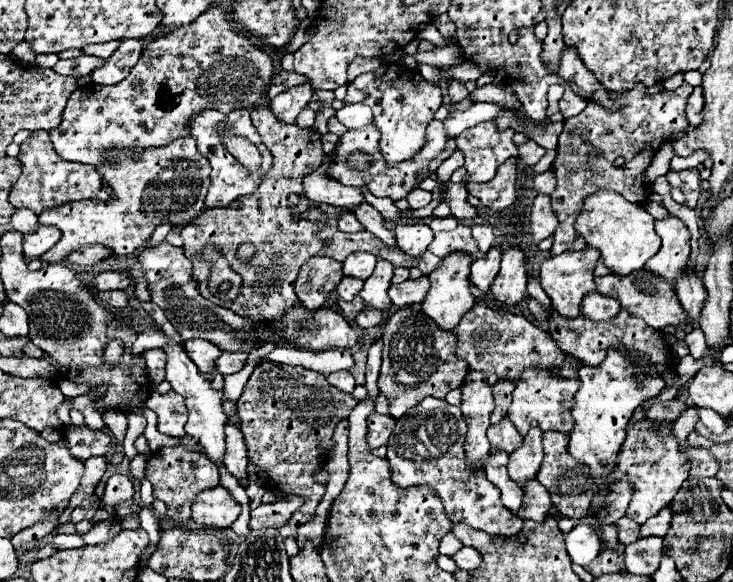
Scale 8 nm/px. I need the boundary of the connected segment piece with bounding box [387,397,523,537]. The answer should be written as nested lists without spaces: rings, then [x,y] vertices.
[[[435,397],[423,399],[417,407],[409,409],[401,419],[397,419],[393,435],[387,441],[387,459],[391,463],[393,483],[397,487],[433,487],[439,493],[445,513],[453,525],[465,523],[489,535],[517,535],[523,527],[523,521],[501,503],[501,493],[485,479],[479,467],[467,463],[463,451],[465,433],[467,425],[459,407]]]

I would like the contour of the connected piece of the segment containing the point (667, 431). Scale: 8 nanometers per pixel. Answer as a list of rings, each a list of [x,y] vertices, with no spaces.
[[[649,419],[627,425],[627,437],[621,445],[619,457],[615,461],[615,471],[625,471],[625,479],[633,487],[631,503],[627,507],[627,517],[643,525],[649,517],[657,515],[661,507],[667,507],[683,481],[689,477],[691,459],[687,453],[679,451],[677,439],[671,435],[673,423],[651,423]]]

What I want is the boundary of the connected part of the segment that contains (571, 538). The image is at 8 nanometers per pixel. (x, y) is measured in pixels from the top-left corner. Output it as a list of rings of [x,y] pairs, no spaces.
[[[579,523],[567,533],[567,553],[577,565],[589,565],[601,551],[601,535],[591,523]]]

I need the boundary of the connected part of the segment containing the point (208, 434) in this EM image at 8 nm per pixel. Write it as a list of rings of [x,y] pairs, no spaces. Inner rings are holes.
[[[145,331],[145,333],[141,333],[133,343],[133,355],[141,355],[143,351],[153,349],[153,347],[161,347],[161,349],[167,351],[167,381],[171,383],[173,391],[177,391],[179,395],[185,397],[185,403],[187,403],[187,409],[189,409],[189,421],[185,425],[187,435],[197,437],[199,443],[205,447],[209,459],[213,463],[221,465],[223,455],[225,455],[225,433],[223,433],[223,429],[225,429],[225,423],[227,423],[227,415],[223,411],[223,389],[215,391],[211,387],[211,379],[203,377],[197,371],[195,363],[185,355],[183,347],[165,341],[163,331]]]

